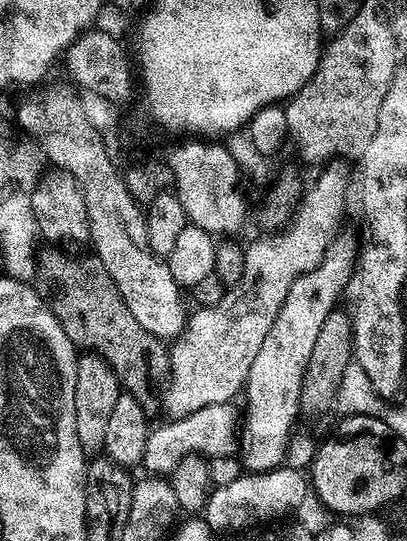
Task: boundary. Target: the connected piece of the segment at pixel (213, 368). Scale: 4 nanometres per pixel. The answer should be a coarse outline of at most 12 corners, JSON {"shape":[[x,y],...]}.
{"shape":[[328,166],[285,230],[170,344],[162,412],[241,395],[290,286],[333,247],[348,176]]}

